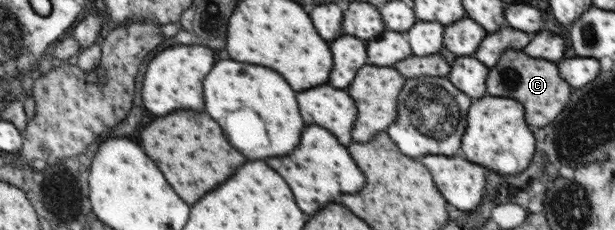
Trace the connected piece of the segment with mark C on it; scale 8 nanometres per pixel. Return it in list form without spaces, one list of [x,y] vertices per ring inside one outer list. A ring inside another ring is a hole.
[[[506,50],[498,64],[490,70],[490,76],[486,80],[486,90],[492,96],[502,98],[514,98],[524,104],[526,108],[526,122],[530,126],[546,126],[550,124],[568,104],[572,88],[568,82],[564,82],[558,74],[558,66],[546,60],[536,60],[526,56],[518,50]]]

